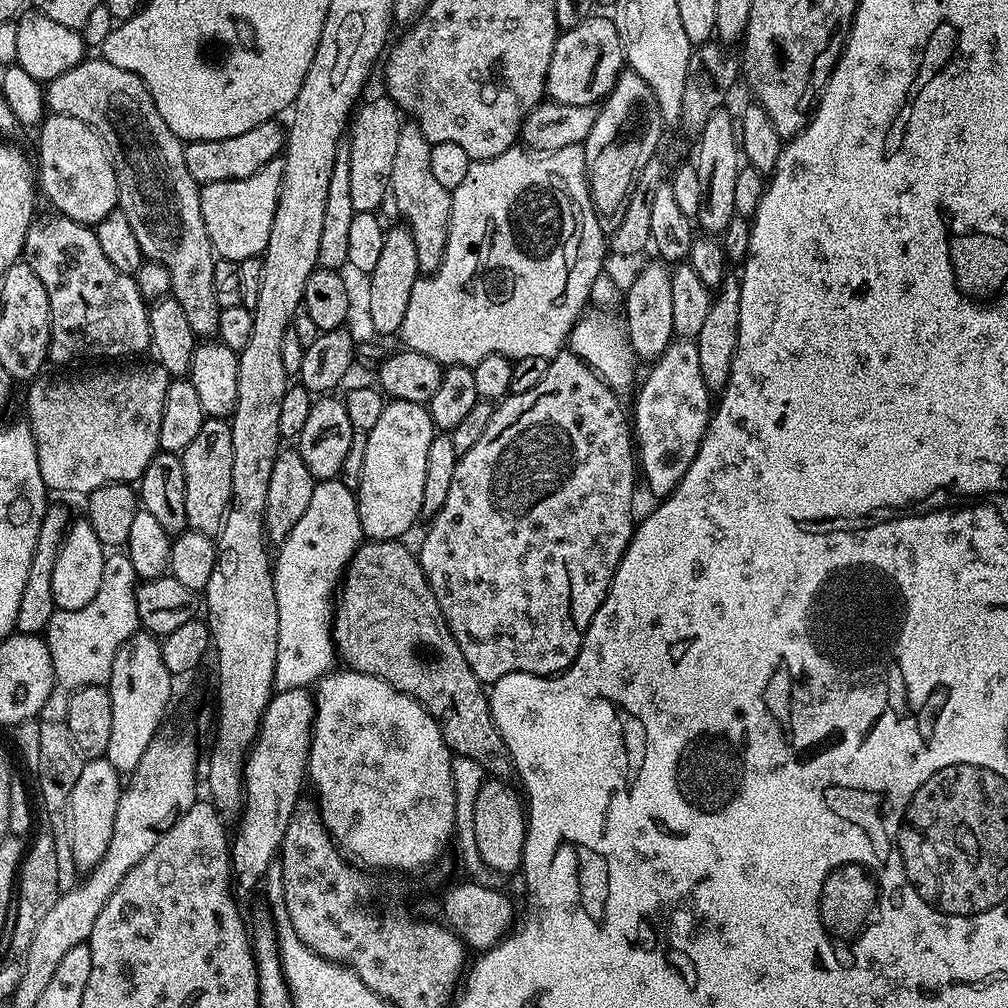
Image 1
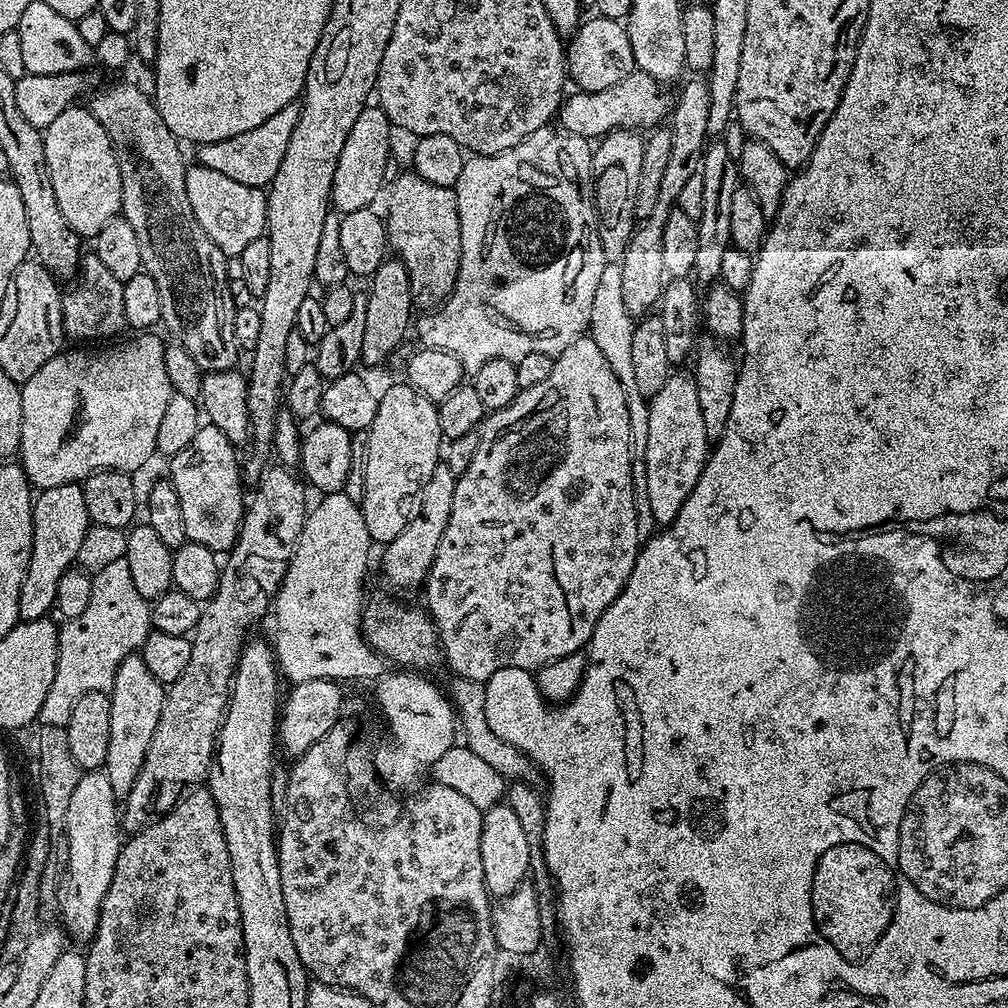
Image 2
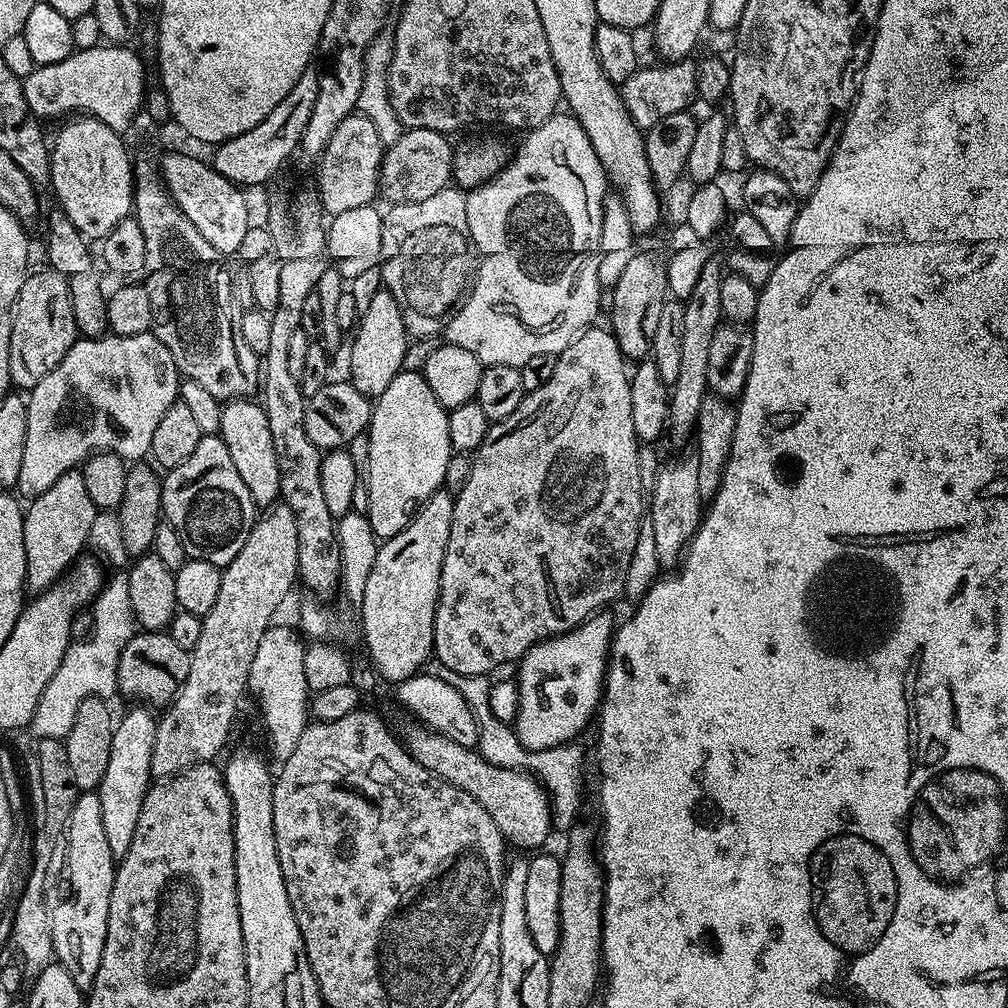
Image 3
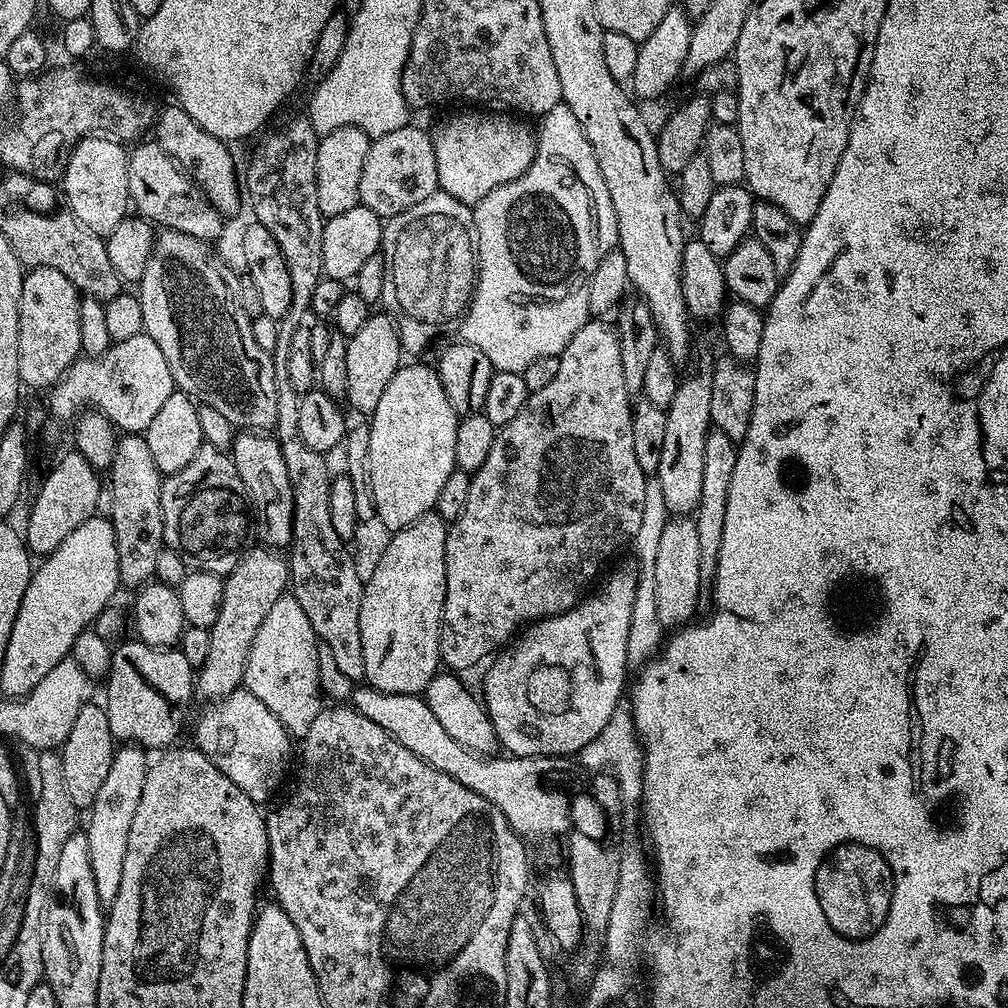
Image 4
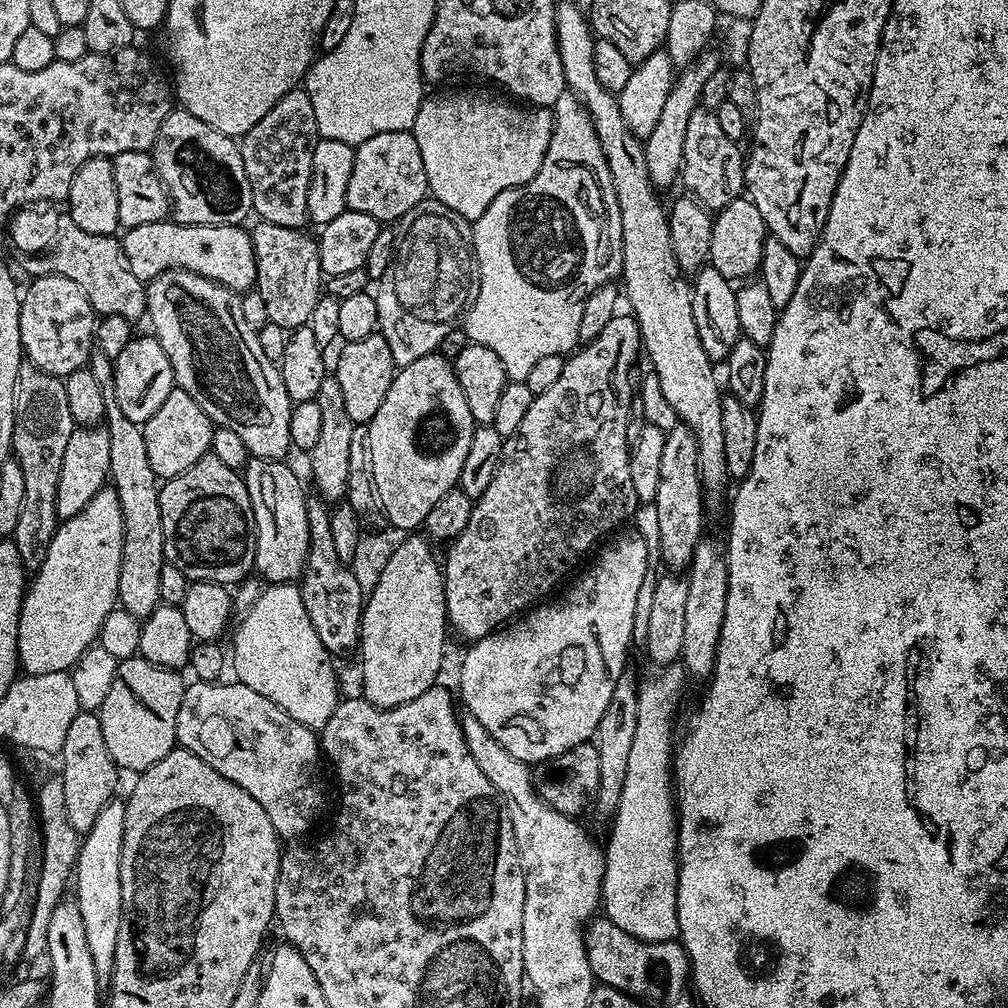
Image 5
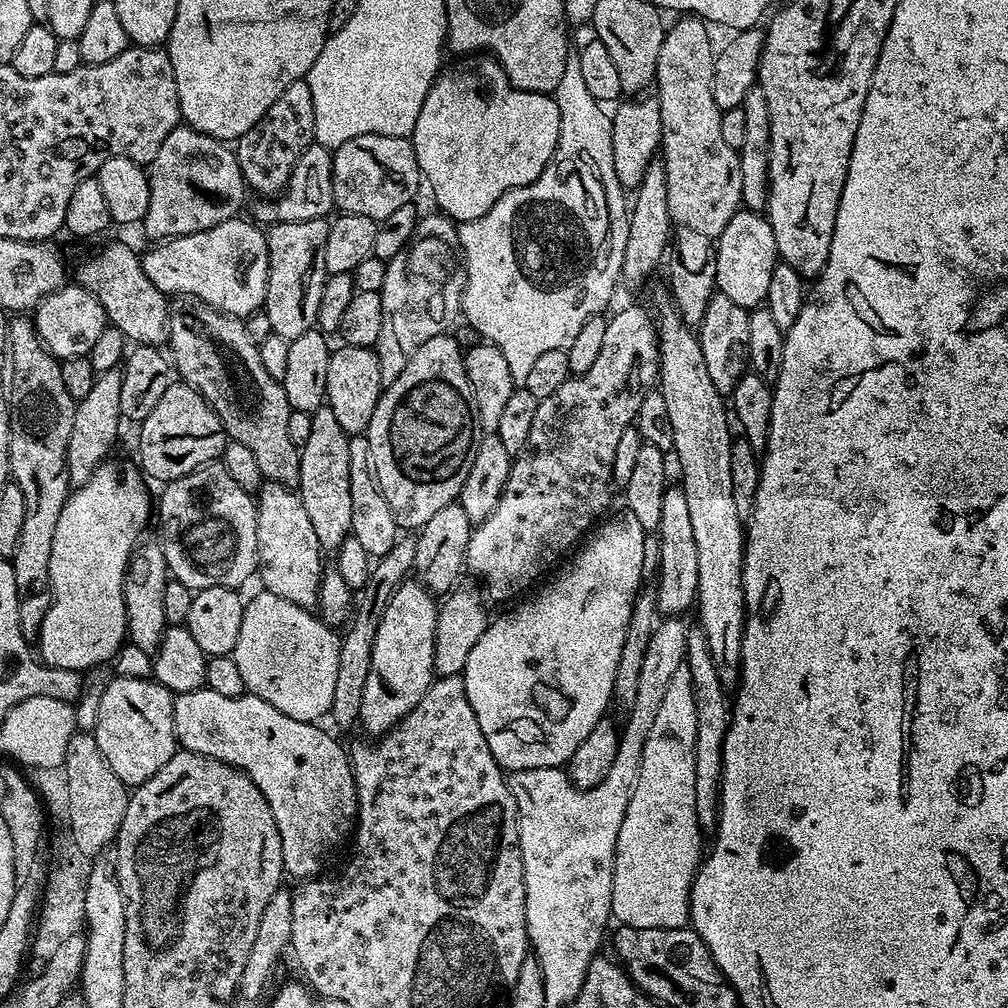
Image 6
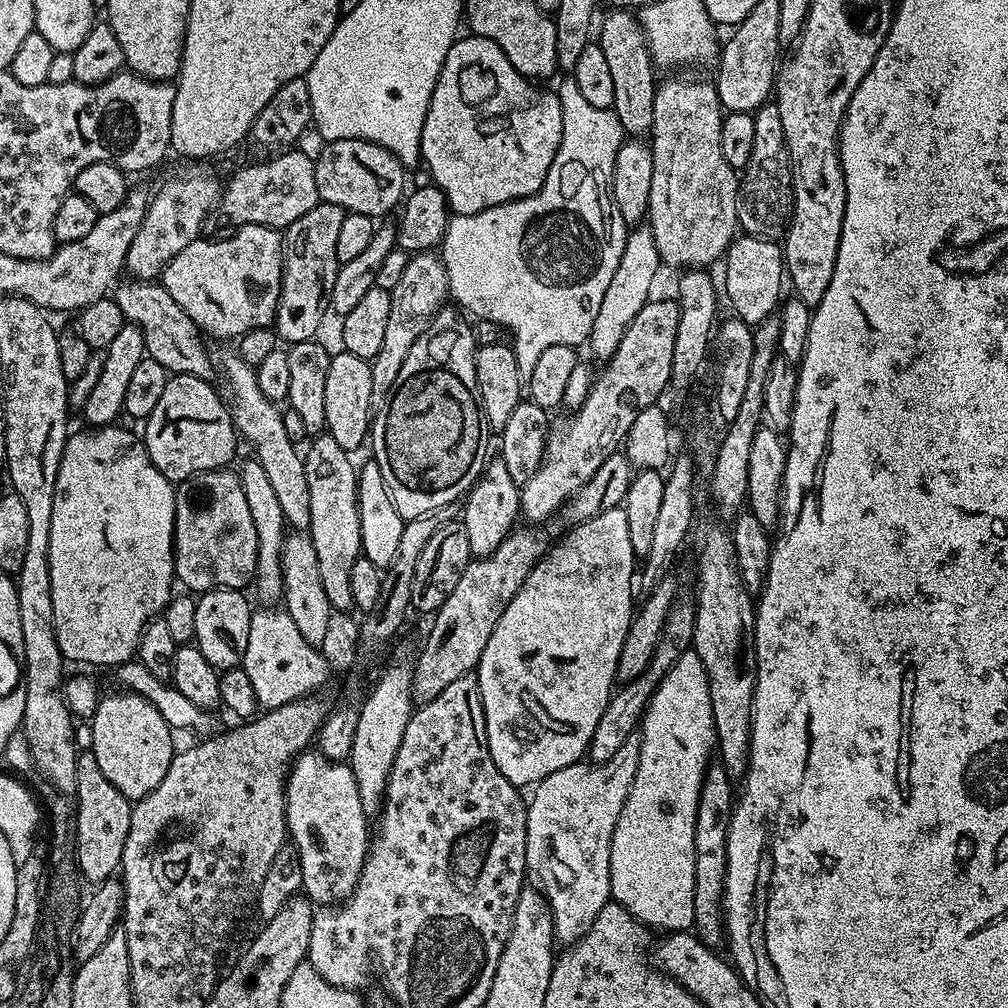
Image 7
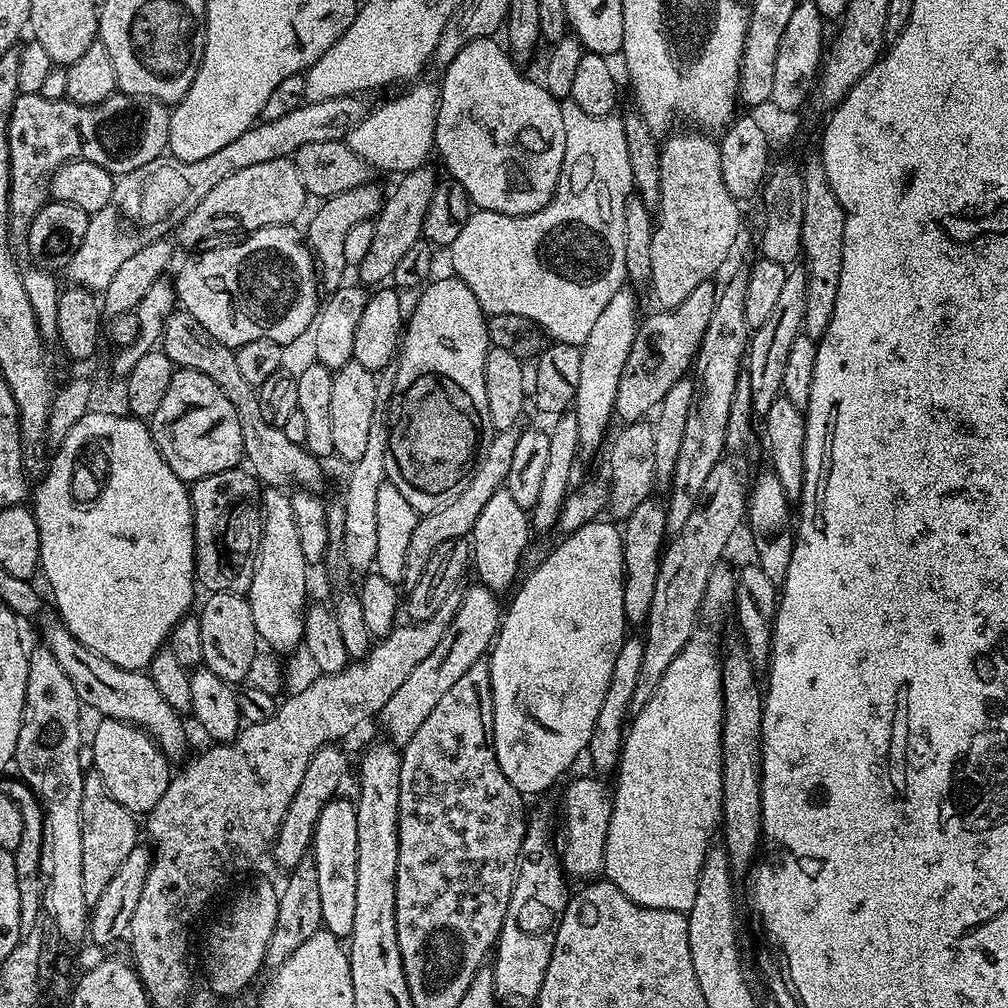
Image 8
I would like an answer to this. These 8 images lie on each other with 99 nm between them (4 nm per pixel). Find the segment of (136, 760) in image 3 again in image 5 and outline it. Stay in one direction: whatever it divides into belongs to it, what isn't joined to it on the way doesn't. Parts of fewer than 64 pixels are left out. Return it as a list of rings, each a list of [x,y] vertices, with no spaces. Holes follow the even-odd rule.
[[[113,798],[98,814],[94,826],[83,833],[80,853],[74,871],[74,899],[82,914],[82,926],[86,926],[86,946],[90,946],[90,958],[94,958],[94,970],[102,986],[112,983],[114,970],[114,946],[118,946],[118,930],[122,922],[122,834],[126,834],[125,801]]]

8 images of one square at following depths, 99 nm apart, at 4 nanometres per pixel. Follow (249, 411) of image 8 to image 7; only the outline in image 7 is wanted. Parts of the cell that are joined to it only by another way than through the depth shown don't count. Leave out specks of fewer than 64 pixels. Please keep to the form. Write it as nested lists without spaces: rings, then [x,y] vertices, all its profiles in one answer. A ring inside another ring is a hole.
[[[124,278],[114,289],[114,299],[125,321],[136,324],[142,330],[147,359],[158,362],[158,366],[162,366],[170,374],[211,377],[214,360],[208,357],[205,337],[190,314],[186,314],[186,310],[182,310],[182,306],[178,306],[174,298],[170,298],[163,283]]]

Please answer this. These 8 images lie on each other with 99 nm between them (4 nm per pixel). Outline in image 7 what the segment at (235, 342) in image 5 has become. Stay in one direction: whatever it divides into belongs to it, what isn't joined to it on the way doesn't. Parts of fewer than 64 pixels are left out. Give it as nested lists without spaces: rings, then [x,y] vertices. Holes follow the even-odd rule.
[[[232,350],[218,360],[218,372],[228,379],[227,399],[230,401],[232,423],[241,437],[252,443],[254,458],[266,470],[278,502],[282,505],[287,527],[292,530],[307,529],[310,522],[310,485],[306,483],[306,470],[301,449],[292,443],[283,425],[284,413],[277,401],[266,398],[258,386],[258,378],[253,365],[247,364],[239,351]]]

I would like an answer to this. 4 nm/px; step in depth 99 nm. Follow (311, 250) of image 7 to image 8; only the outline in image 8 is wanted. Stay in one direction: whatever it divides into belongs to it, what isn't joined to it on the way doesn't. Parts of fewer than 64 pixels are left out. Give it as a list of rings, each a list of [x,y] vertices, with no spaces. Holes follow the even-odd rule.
[[[369,182],[349,192],[327,197],[321,203],[324,205],[309,218],[308,232],[306,228],[306,243],[311,248],[316,262],[319,283],[325,289],[341,287],[342,281],[345,279],[345,277],[343,278],[344,271],[349,267],[345,253],[347,232],[354,226],[358,226],[358,222],[372,220],[380,211],[385,199],[385,189],[380,189],[375,182]]]

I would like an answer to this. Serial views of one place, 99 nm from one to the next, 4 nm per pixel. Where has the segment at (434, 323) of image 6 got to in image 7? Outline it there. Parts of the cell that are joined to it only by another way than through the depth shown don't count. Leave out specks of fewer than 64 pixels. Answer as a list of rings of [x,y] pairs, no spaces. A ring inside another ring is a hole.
[[[432,250],[415,253],[402,270],[398,284],[394,286],[391,294],[390,319],[386,322],[382,350],[378,350],[375,360],[371,361],[374,378],[372,402],[380,410],[388,404],[388,394],[398,378],[398,370],[402,370],[406,354],[410,354],[410,346],[414,346],[414,342],[428,329],[436,313],[445,307],[444,299],[449,299],[448,275],[443,259]]]

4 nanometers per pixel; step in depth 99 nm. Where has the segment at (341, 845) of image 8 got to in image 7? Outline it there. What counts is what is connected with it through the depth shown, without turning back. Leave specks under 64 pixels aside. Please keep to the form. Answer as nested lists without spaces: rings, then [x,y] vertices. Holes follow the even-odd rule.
[[[306,750],[298,755],[285,781],[285,816],[287,835],[302,864],[303,893],[318,906],[345,900],[357,886],[370,847],[370,818],[362,807],[351,765],[328,760],[316,750]]]

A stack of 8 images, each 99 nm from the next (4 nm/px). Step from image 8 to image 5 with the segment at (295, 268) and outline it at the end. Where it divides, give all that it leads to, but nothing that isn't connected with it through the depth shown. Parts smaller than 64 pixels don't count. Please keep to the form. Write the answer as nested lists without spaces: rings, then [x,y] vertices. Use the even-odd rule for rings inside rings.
[[[165,218],[134,226],[123,233],[124,257],[134,270],[134,278],[150,281],[160,272],[185,268],[243,294],[256,283],[256,259],[252,237],[237,225],[182,225]]]

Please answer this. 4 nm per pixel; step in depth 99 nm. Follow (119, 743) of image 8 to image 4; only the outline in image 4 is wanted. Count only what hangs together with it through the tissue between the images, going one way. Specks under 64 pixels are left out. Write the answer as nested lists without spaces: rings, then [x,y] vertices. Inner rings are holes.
[[[135,638],[122,643],[111,649],[111,669],[106,676],[112,739],[145,750],[167,749],[177,743],[184,711],[194,697],[194,669],[179,647],[155,648]]]

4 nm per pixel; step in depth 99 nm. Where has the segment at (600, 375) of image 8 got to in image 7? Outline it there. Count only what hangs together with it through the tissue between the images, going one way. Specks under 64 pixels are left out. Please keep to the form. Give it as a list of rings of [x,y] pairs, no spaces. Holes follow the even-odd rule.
[[[640,224],[633,227],[628,233],[626,246],[623,247],[622,259],[618,262],[618,267],[614,270],[613,277],[610,278],[609,289],[606,290],[605,297],[602,298],[597,317],[594,318],[594,324],[591,327],[588,347],[590,346],[591,352],[595,355],[590,354],[597,361],[600,359],[600,362],[607,362],[613,356],[614,351],[618,348],[619,342],[622,342],[622,336],[626,332],[626,327],[630,326],[630,322],[634,320],[638,311],[642,310],[642,306],[648,304],[652,296],[650,290],[654,284],[659,268],[662,268],[662,261],[654,243],[652,228],[647,224]]]

